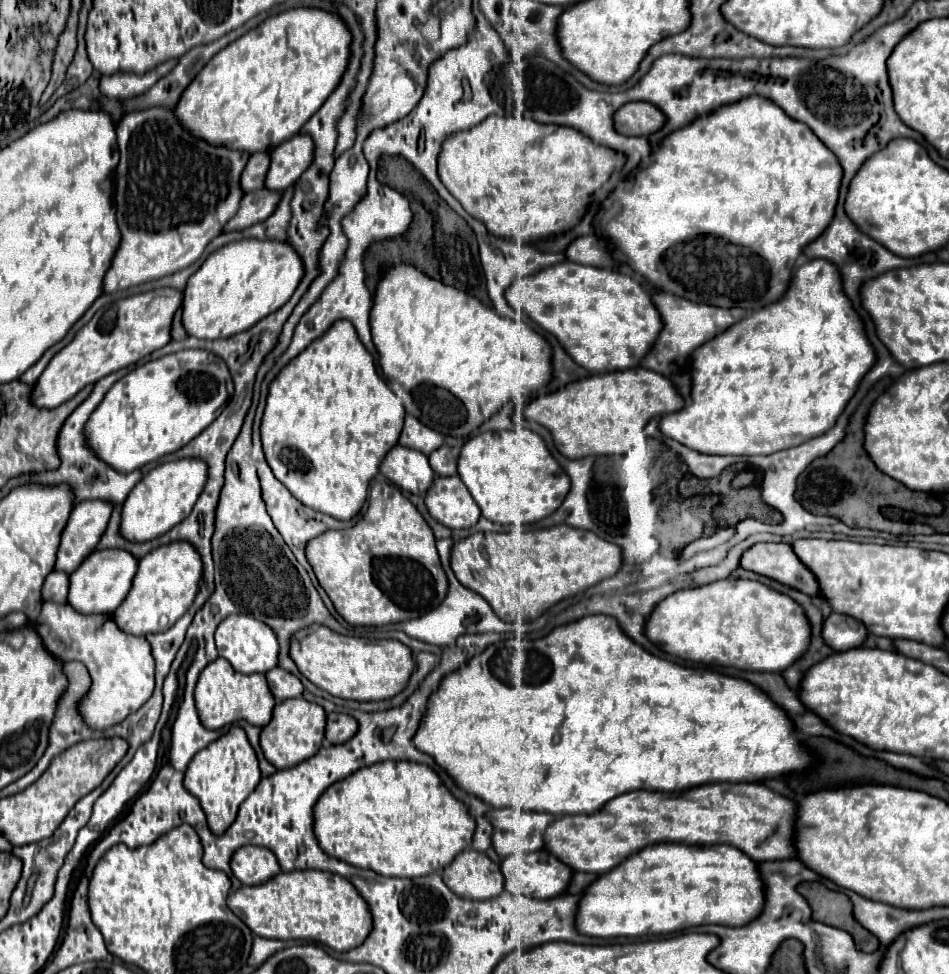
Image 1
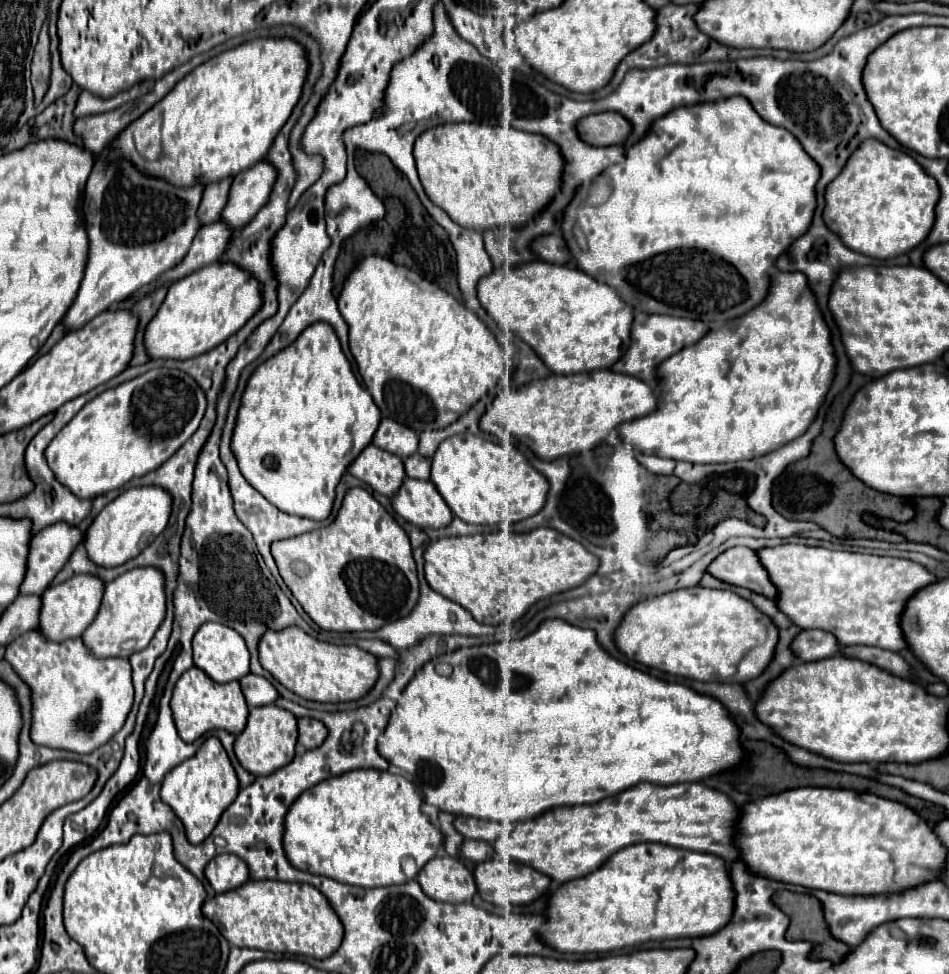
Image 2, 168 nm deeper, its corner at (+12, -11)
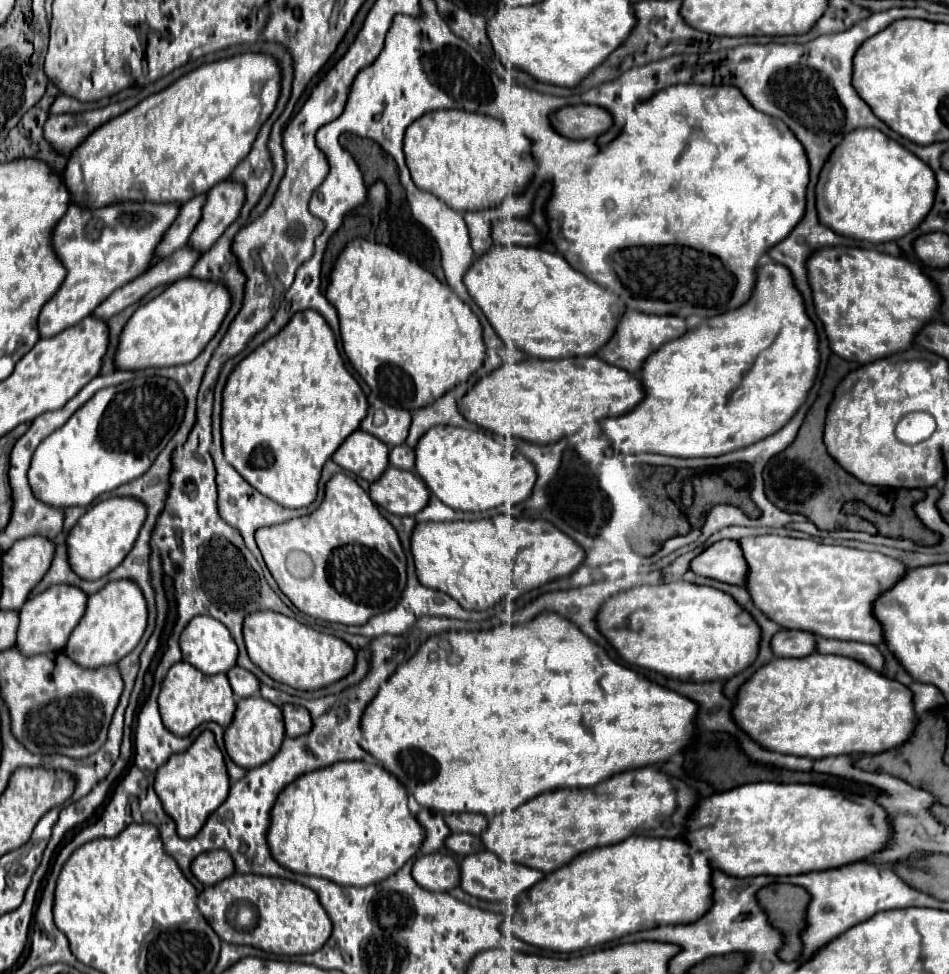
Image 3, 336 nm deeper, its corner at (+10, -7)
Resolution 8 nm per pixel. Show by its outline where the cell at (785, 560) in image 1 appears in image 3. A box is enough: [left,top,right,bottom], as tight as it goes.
[690,539,748,585]

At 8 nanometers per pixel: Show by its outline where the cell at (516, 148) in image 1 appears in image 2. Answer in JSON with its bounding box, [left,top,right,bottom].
[414,123,564,231]

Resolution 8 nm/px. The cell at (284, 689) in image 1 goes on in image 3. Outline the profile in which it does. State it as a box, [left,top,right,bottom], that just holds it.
[226,667,260,701]

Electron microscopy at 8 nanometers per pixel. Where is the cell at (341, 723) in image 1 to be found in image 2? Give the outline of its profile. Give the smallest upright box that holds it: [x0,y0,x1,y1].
[298,717,328,749]

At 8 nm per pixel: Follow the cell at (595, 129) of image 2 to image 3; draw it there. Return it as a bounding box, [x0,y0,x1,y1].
[552,105,614,139]

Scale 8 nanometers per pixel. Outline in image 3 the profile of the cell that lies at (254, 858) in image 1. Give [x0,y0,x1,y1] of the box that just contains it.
[192,849,236,887]

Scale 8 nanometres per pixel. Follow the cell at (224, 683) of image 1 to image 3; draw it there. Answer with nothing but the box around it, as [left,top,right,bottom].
[158,661,236,737]

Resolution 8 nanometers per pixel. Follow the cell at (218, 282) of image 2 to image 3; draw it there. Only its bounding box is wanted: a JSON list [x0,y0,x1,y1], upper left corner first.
[116,277,232,369]

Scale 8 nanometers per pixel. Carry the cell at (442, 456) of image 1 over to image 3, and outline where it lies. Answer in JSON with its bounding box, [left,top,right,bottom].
[390,445,416,471]

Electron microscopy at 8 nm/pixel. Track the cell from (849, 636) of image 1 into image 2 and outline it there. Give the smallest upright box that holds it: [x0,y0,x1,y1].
[790,631,838,661]

